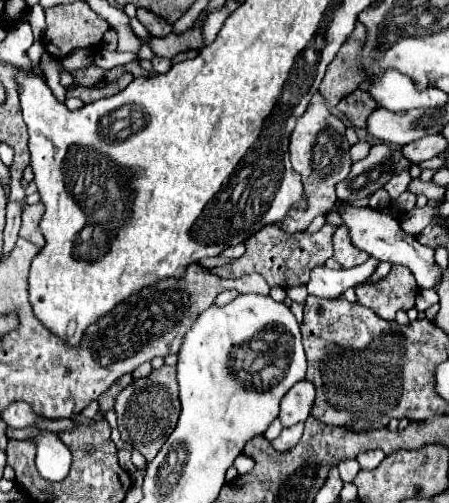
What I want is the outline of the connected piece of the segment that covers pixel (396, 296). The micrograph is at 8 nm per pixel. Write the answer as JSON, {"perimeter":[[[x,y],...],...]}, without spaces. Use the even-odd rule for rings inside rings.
{"perimeter":[[[392,266],[390,274],[376,284],[356,286],[358,302],[384,320],[394,320],[398,310],[410,310],[416,298],[416,280],[408,268]]]}

